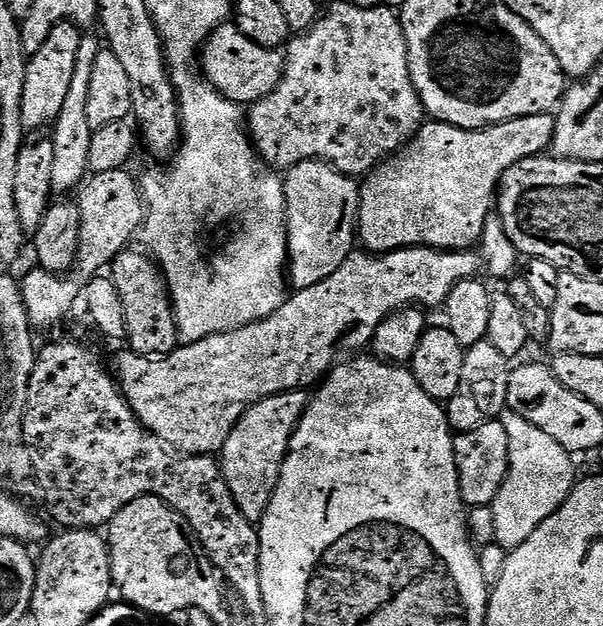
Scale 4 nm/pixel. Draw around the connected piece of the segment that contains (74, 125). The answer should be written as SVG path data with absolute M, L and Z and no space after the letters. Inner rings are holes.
M85 33L81 36L79 53L75 56L75 73L71 77L71 86L67 89L66 99L63 100L63 109L59 112L56 123L51 127L51 138L55 145L55 161L51 165L51 185L57 193L73 190L76 192L90 174L87 152L91 149L91 137L95 128L87 121L87 96L91 90L91 73L95 70L95 59L99 57L103 47L96 34L95 36L89 34L93 33Z

